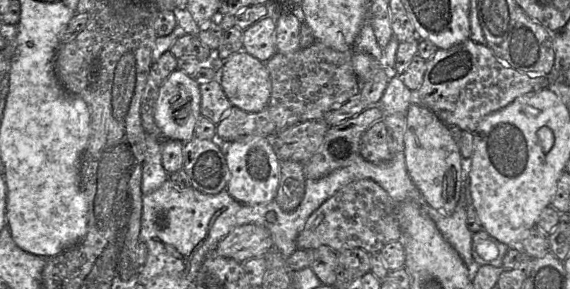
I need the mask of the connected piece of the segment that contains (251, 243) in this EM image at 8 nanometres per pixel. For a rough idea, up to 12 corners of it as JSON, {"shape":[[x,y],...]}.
{"shape":[[256,224],[234,228],[211,254],[239,263],[265,256],[270,231]]}

